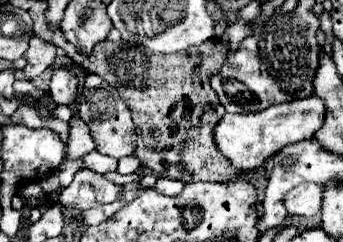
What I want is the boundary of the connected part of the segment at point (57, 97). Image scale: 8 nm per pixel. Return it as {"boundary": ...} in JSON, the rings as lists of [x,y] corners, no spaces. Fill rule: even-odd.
{"boundary":[[[72,67],[56,69],[50,83],[50,95],[54,103],[68,105],[76,91],[78,91],[78,75],[74,73],[74,69]]]}

